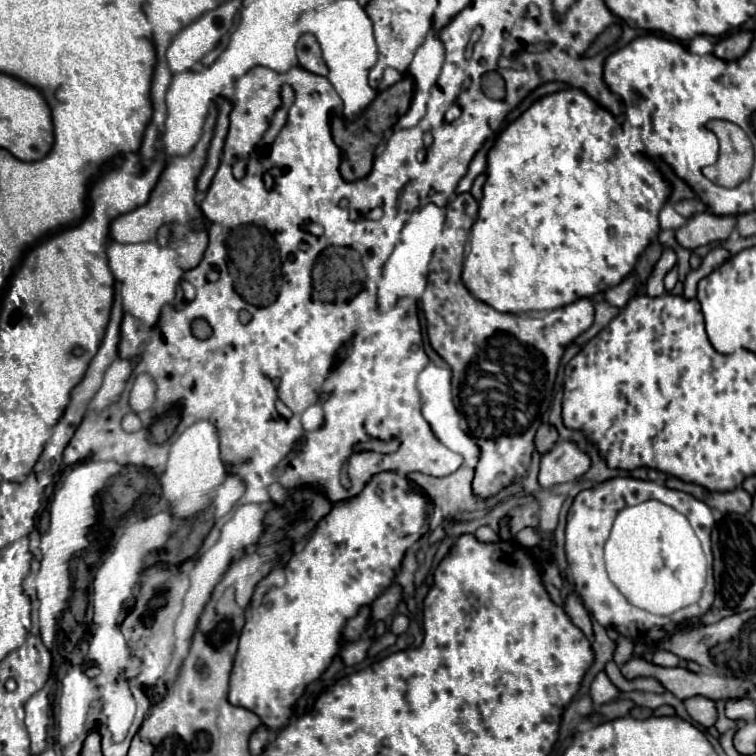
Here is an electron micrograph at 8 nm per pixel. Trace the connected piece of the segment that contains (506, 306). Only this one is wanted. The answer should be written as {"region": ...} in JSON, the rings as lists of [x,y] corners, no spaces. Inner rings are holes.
{"region":[[[567,88],[567,90],[559,90],[555,94],[543,96],[537,102],[533,102],[519,118],[515,118],[505,128],[505,132],[501,132],[497,136],[493,148],[489,150],[489,168],[485,170],[485,172],[489,172],[489,178],[485,180],[485,186],[483,186],[483,198],[479,202],[479,216],[471,228],[471,248],[463,262],[463,284],[477,300],[489,304],[491,308],[495,308],[499,312],[509,312],[509,314],[555,310],[555,308],[567,306],[575,300],[581,300],[585,296],[589,298],[589,296],[601,294],[603,290],[621,284],[633,272],[637,258],[659,236],[659,230],[661,230],[659,212],[665,206],[667,198],[671,196],[673,186],[669,180],[663,178],[661,170],[647,156],[639,154],[637,158],[623,158],[623,154],[615,146],[617,130],[619,130],[619,124],[607,108],[603,108],[599,102],[589,98],[581,88]],[[533,166],[537,166],[537,190],[541,190],[541,198],[545,198],[545,230],[541,230],[541,234],[537,234],[537,238],[533,238],[533,246],[529,246],[529,250],[521,250],[521,246],[513,246],[513,250],[509,250],[509,238],[505,238],[505,230],[509,230],[509,206],[513,206],[513,170],[517,170],[517,190],[521,190],[521,198],[525,198],[525,202],[533,202]]]}

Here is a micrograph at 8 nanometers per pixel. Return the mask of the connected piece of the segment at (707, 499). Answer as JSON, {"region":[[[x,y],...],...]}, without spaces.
{"region":[[[669,478],[665,484],[671,490],[681,490],[681,492],[695,496],[697,500],[703,500],[707,506],[717,508],[719,512],[745,514],[751,508],[751,496],[743,488],[737,488],[737,490],[731,490],[731,492],[711,492],[711,490],[705,490],[703,486],[681,482],[679,478]]]}

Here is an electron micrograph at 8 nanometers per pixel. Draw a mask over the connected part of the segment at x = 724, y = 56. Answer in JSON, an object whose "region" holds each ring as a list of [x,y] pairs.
{"region":[[[737,32],[737,34],[731,34],[723,40],[719,40],[715,44],[715,50],[713,54],[721,60],[737,60],[745,54],[745,50],[749,50],[749,44],[751,44],[751,38],[753,34],[751,32]]]}

